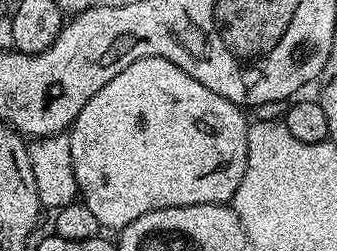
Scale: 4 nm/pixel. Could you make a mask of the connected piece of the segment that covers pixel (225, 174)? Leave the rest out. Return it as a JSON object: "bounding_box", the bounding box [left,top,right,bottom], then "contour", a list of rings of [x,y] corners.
{"bounding_box":[69,58,249,230],"contour":[[[142,58],[117,72],[81,108],[69,127],[73,172],[84,206],[97,216],[100,227],[124,230],[137,216],[161,208],[227,204],[232,201],[247,167],[249,118],[225,96],[209,92],[177,64],[164,58]]]}

